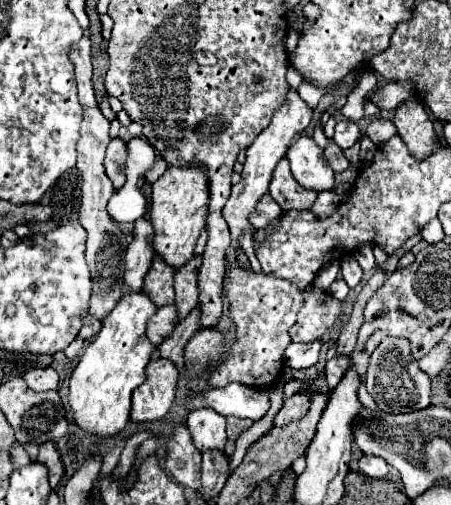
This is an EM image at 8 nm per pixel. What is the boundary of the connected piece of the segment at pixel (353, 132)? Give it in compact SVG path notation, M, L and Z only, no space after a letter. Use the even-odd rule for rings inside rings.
M339 120L337 126L335 126L335 134L333 134L333 140L337 142L339 148L347 150L355 144L355 140L359 138L359 128L353 120Z

